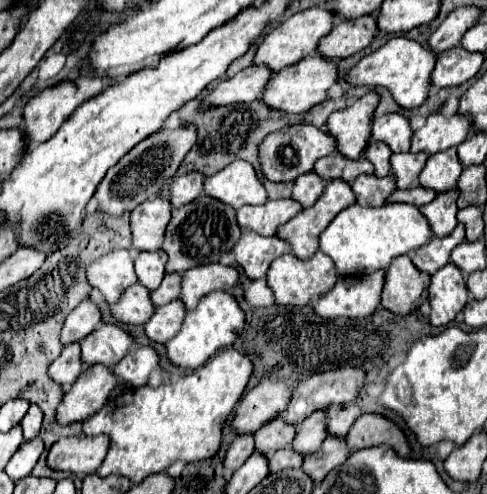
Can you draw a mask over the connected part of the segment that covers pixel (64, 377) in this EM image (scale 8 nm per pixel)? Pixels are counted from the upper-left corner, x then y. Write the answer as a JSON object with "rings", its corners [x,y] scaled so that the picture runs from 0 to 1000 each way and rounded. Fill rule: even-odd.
{"rings":[[[136,696],[127,717],[103,737],[99,753],[119,777],[148,777],[168,757],[168,729],[164,729],[164,696]]]}

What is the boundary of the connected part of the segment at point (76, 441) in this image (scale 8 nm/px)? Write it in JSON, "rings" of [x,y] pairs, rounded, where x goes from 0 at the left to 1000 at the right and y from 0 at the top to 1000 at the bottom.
{"rings":[[[148,883],[123,887],[99,919],[99,943],[111,951],[152,955],[160,964],[177,964],[197,955],[205,931],[214,931],[222,915],[222,883]]]}

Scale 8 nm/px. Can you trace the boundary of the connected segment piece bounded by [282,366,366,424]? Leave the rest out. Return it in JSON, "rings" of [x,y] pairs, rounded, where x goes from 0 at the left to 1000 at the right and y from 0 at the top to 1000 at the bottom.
{"rings":[[[698,741],[674,753],[649,753],[641,757],[632,769],[612,773],[612,785],[604,789],[604,802],[587,826],[587,834],[579,834],[579,846],[595,858],[612,858],[620,850],[628,850],[641,834],[649,830],[669,830],[682,818],[719,818],[735,806],[743,781],[752,769],[752,753],[743,745],[719,745],[719,741]]]}

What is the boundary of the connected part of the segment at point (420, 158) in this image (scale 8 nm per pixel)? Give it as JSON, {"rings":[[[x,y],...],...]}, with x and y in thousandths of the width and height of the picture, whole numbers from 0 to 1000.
{"rings":[[[821,308],[821,312],[809,312],[805,316],[805,352],[813,356],[813,372],[817,381],[842,381],[854,372],[867,340],[875,336],[875,324],[879,324],[879,308]]]}

